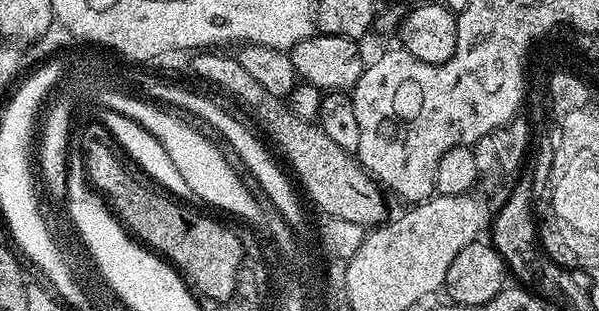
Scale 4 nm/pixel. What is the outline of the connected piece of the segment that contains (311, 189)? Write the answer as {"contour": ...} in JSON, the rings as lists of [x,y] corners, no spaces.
{"contour":[[[208,51],[205,57],[198,57],[195,68],[221,81],[231,92],[238,93],[242,100],[250,105],[251,122],[258,125],[274,140],[273,148],[286,156],[288,164],[294,168],[297,184],[306,188],[306,193],[326,212],[327,218],[344,219],[348,223],[360,223],[364,227],[378,227],[387,220],[384,190],[365,169],[362,168],[357,156],[349,153],[344,147],[332,143],[328,135],[324,135],[321,125],[313,121],[300,119],[290,110],[283,98],[272,95],[268,87],[256,83],[256,79],[247,76],[233,62],[233,56],[222,55],[220,51]]]}

